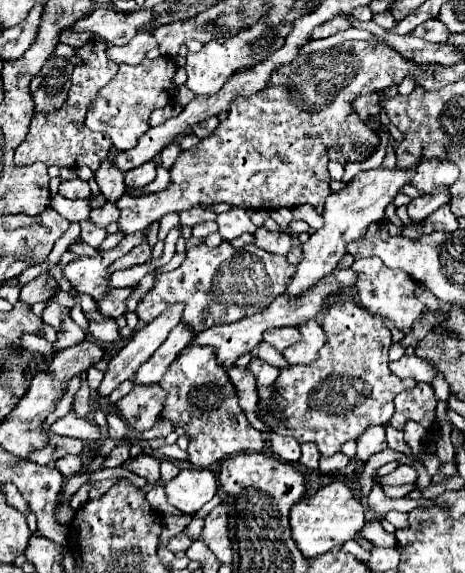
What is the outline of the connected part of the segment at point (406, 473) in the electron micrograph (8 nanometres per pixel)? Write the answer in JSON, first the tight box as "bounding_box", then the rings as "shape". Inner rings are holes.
{"bounding_box":[380,464,416,486],"shape":[[[408,464],[398,466],[394,472],[382,476],[380,484],[390,484],[390,486],[402,486],[402,484],[414,484],[416,482],[416,470]]]}

